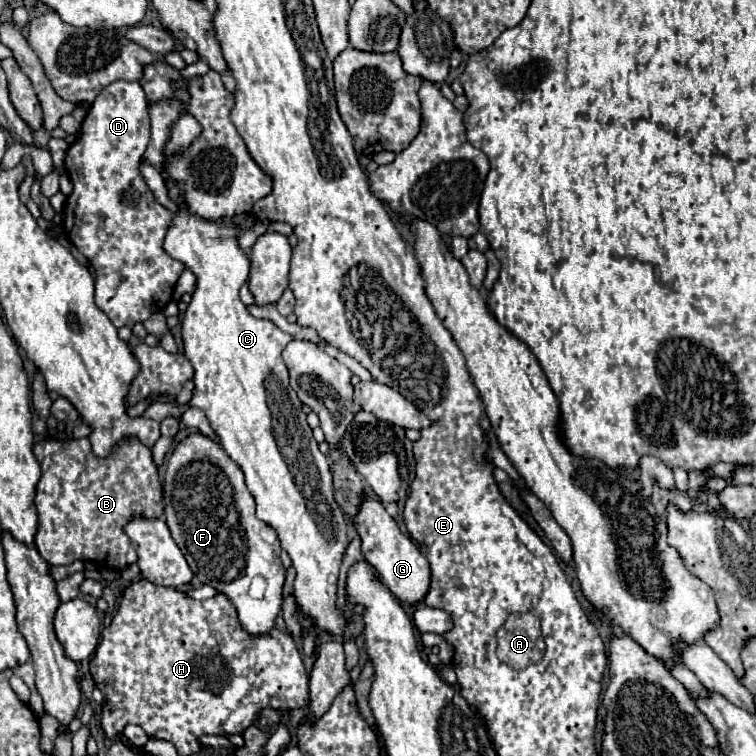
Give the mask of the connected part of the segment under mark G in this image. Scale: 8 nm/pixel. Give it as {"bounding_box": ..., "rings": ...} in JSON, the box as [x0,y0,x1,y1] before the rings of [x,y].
{"bounding_box":[356,498,430,606],"rings":[[[366,498],[362,502],[360,514],[356,516],[356,530],[362,538],[362,554],[364,558],[378,570],[382,582],[388,586],[388,590],[398,598],[400,604],[418,606],[424,602],[424,596],[430,588],[430,564],[420,554],[418,546],[406,538],[394,518],[384,510],[380,500]]]}

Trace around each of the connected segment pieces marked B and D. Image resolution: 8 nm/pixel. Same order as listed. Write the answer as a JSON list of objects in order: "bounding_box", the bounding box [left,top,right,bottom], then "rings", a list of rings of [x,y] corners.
[{"bounding_box":[34,436,164,570],"rings":[[[126,436],[110,456],[98,458],[88,438],[42,440],[34,446],[42,478],[36,486],[36,510],[40,528],[34,544],[50,566],[76,560],[96,560],[104,568],[124,570],[136,562],[136,552],[124,526],[134,518],[160,518],[164,514],[162,486],[152,462],[152,450],[138,438]]]},{"bounding_box":[64,80,184,328],"rings":[[[118,80],[118,82],[112,82],[110,86],[106,86],[100,96],[92,102],[84,122],[82,122],[82,128],[80,128],[80,136],[78,140],[68,148],[66,152],[66,160],[64,160],[64,166],[66,166],[66,172],[74,184],[74,192],[68,196],[68,202],[66,202],[66,216],[64,216],[64,232],[66,236],[70,238],[70,242],[90,260],[90,264],[96,268],[96,306],[110,318],[110,322],[116,326],[116,328],[122,328],[122,326],[128,326],[132,328],[136,322],[146,322],[150,318],[150,314],[154,312],[162,312],[166,308],[166,304],[170,302],[170,296],[172,296],[172,290],[176,286],[176,280],[180,278],[182,270],[184,270],[184,264],[172,260],[164,248],[162,248],[162,242],[164,242],[164,234],[172,222],[172,212],[168,208],[164,208],[156,198],[154,194],[150,192],[144,176],[140,174],[140,164],[142,164],[142,158],[144,158],[144,152],[148,148],[148,142],[150,142],[150,118],[148,118],[148,106],[146,106],[146,98],[144,98],[144,90],[138,82],[126,82],[126,80]]]}]

